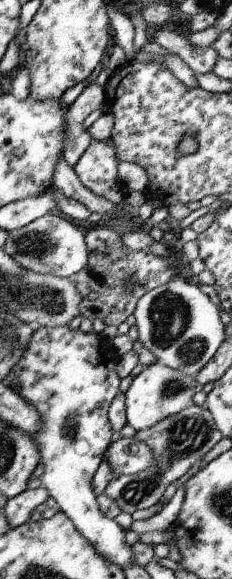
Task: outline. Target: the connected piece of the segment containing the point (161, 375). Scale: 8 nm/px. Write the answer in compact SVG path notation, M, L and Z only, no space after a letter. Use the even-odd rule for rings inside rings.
M159 362L146 366L137 376L125 395L126 421L135 430L147 429L156 422L178 413L187 406L189 399L197 392L196 378L180 370L172 369Z

